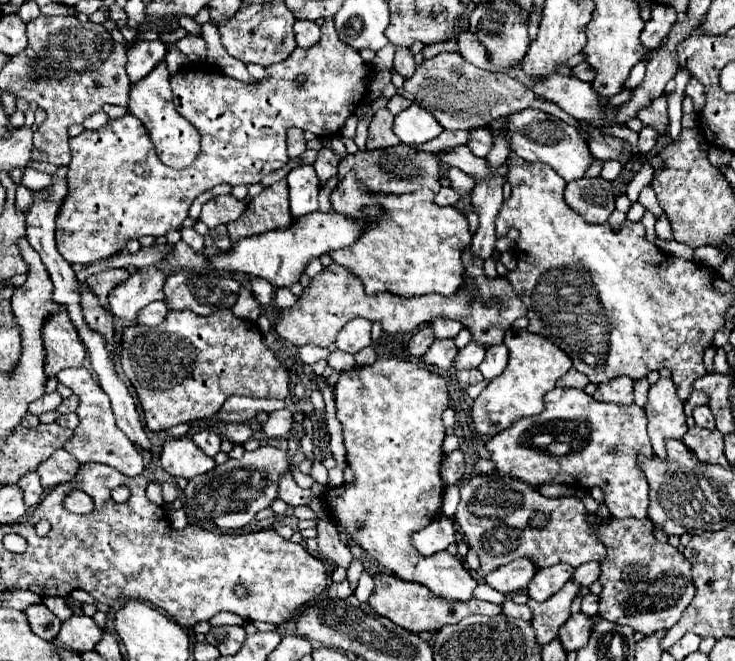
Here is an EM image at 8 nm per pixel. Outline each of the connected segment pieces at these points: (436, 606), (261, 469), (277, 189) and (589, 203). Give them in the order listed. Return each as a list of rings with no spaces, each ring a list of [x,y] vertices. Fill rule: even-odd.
[[[380,574],[374,578],[374,592],[368,600],[368,604],[382,616],[390,618],[392,622],[396,622],[398,626],[410,630],[410,632],[426,632],[426,630],[440,630],[448,624],[458,624],[462,618],[472,616],[472,614],[486,614],[486,616],[494,616],[502,612],[502,606],[496,606],[492,602],[484,602],[484,600],[468,600],[468,602],[458,602],[458,600],[446,600],[446,598],[438,598],[434,594],[430,594],[430,590],[426,590],[424,586],[418,586],[416,582],[406,584],[400,578],[394,576],[386,576]]]
[[[260,446],[254,452],[244,452],[238,460],[226,460],[214,470],[192,478],[184,488],[184,512],[190,524],[216,528],[218,532],[234,532],[254,520],[256,512],[268,508],[278,496],[278,478],[288,472],[286,452],[274,446]]]
[[[280,180],[250,200],[246,212],[236,222],[228,224],[228,234],[234,246],[240,238],[282,230],[290,224],[292,218],[288,208],[288,184],[286,180]]]
[[[580,178],[566,184],[566,204],[590,224],[604,224],[614,210],[612,182],[604,178]]]

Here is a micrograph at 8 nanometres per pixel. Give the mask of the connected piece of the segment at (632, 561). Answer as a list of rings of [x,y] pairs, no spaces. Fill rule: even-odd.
[[[610,518],[610,522],[602,526],[596,522],[590,524],[608,550],[598,578],[602,584],[598,614],[608,622],[626,624],[642,634],[672,628],[696,594],[690,574],[692,564],[674,546],[654,538],[652,522],[648,518]]]

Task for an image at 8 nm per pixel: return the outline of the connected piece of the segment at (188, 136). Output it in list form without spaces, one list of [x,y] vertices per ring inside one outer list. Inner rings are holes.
[[[160,62],[158,66],[154,66],[154,70],[146,78],[130,86],[128,112],[140,118],[146,130],[150,132],[158,160],[170,168],[182,170],[182,168],[188,168],[194,162],[194,158],[200,154],[200,134],[184,116],[176,112],[168,80],[170,80],[170,74],[166,68],[166,62]]]

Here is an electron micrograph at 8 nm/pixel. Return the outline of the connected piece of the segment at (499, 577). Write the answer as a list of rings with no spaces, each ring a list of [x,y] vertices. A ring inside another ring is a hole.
[[[518,560],[514,564],[506,564],[506,566],[500,566],[496,570],[492,570],[490,574],[484,576],[484,582],[502,592],[502,594],[516,594],[516,592],[522,592],[526,590],[528,582],[532,580],[534,576],[534,564],[530,560]]]

